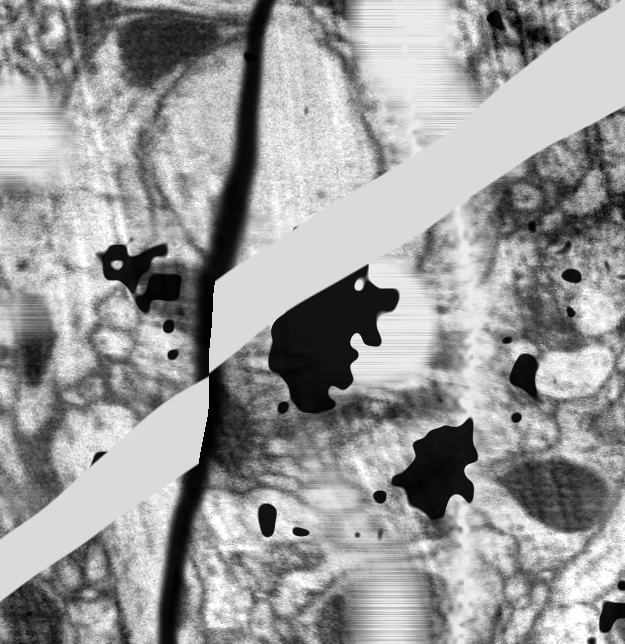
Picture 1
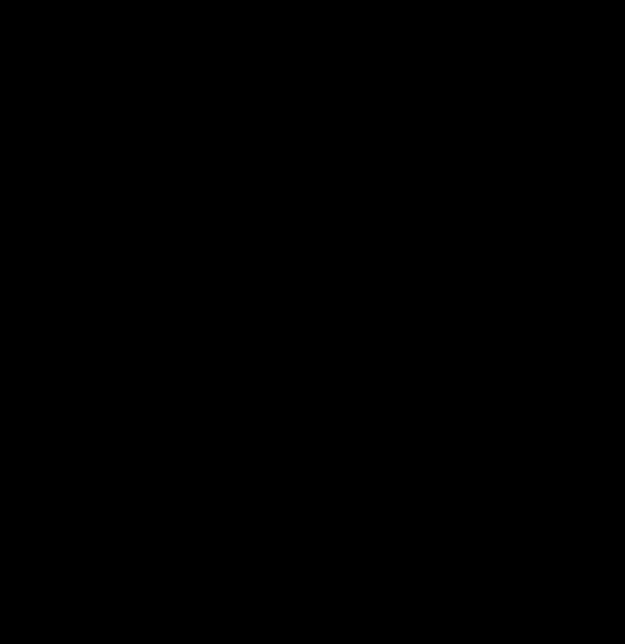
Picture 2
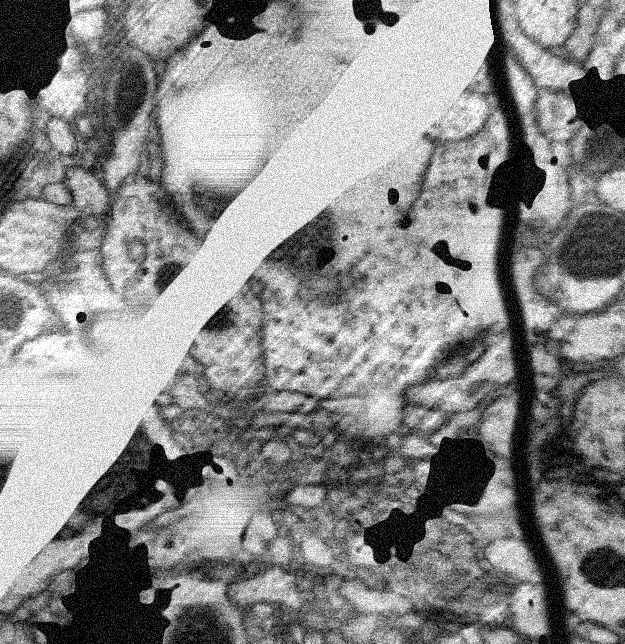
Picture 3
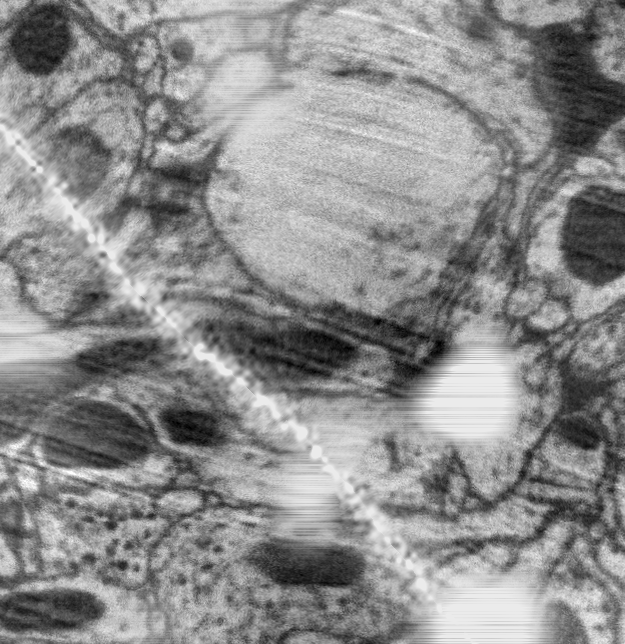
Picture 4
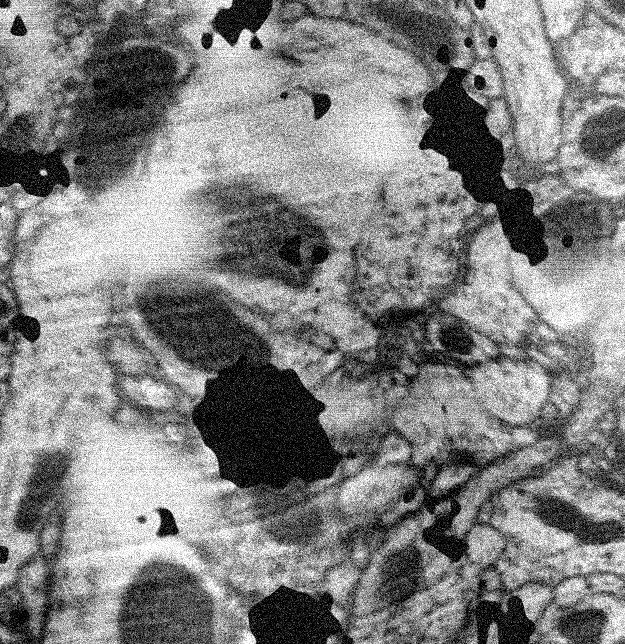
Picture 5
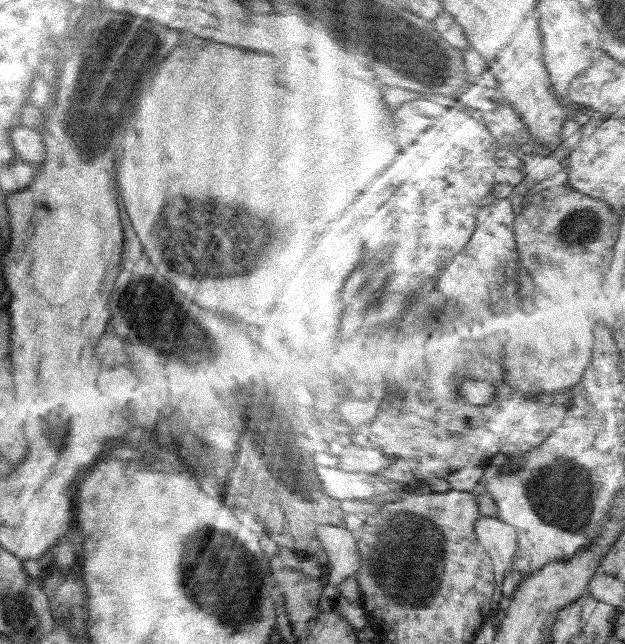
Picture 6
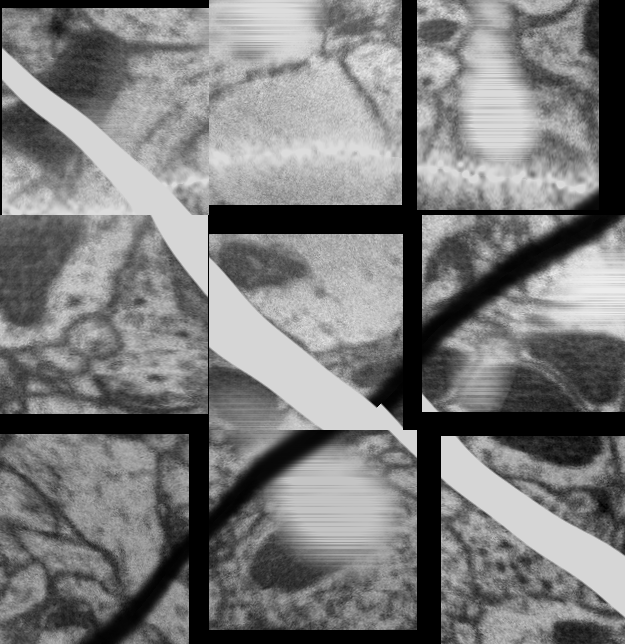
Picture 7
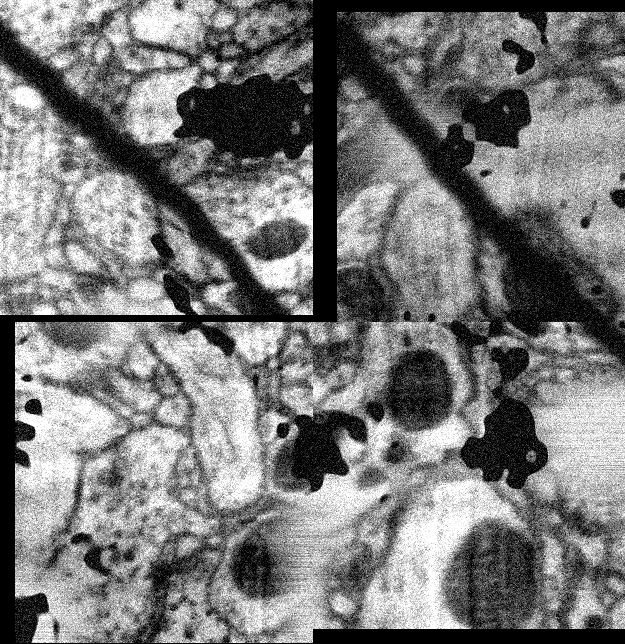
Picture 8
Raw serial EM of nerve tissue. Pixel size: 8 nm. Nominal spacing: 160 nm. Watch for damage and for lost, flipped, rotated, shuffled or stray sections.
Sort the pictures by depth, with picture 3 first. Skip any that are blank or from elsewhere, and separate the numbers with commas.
3, 8, 5, 6, 1, 7, 4

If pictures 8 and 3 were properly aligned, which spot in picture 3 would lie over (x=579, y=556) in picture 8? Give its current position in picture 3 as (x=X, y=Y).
(x=286, y=610)

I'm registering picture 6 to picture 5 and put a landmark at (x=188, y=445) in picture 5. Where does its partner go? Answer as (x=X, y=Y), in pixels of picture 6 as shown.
(x=186, y=409)

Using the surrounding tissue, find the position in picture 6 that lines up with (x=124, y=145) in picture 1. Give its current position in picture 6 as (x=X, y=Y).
(x=100, y=157)

